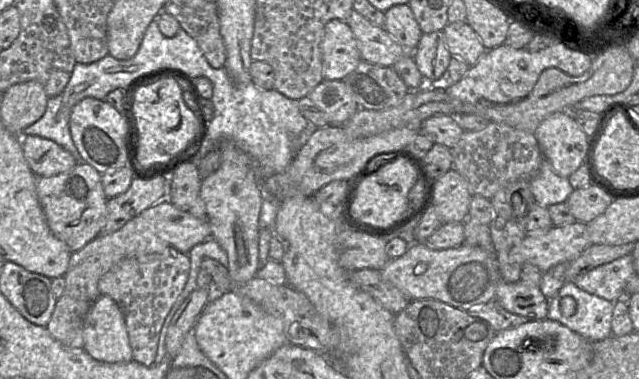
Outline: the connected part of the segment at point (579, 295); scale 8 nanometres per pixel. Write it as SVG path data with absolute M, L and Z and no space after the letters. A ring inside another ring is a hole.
M566 282L554 298L548 299L547 318L591 342L602 341L612 336L614 303L580 289L574 282ZM565 296L571 296L576 301L576 312L571 317L565 317L560 312L559 303Z

